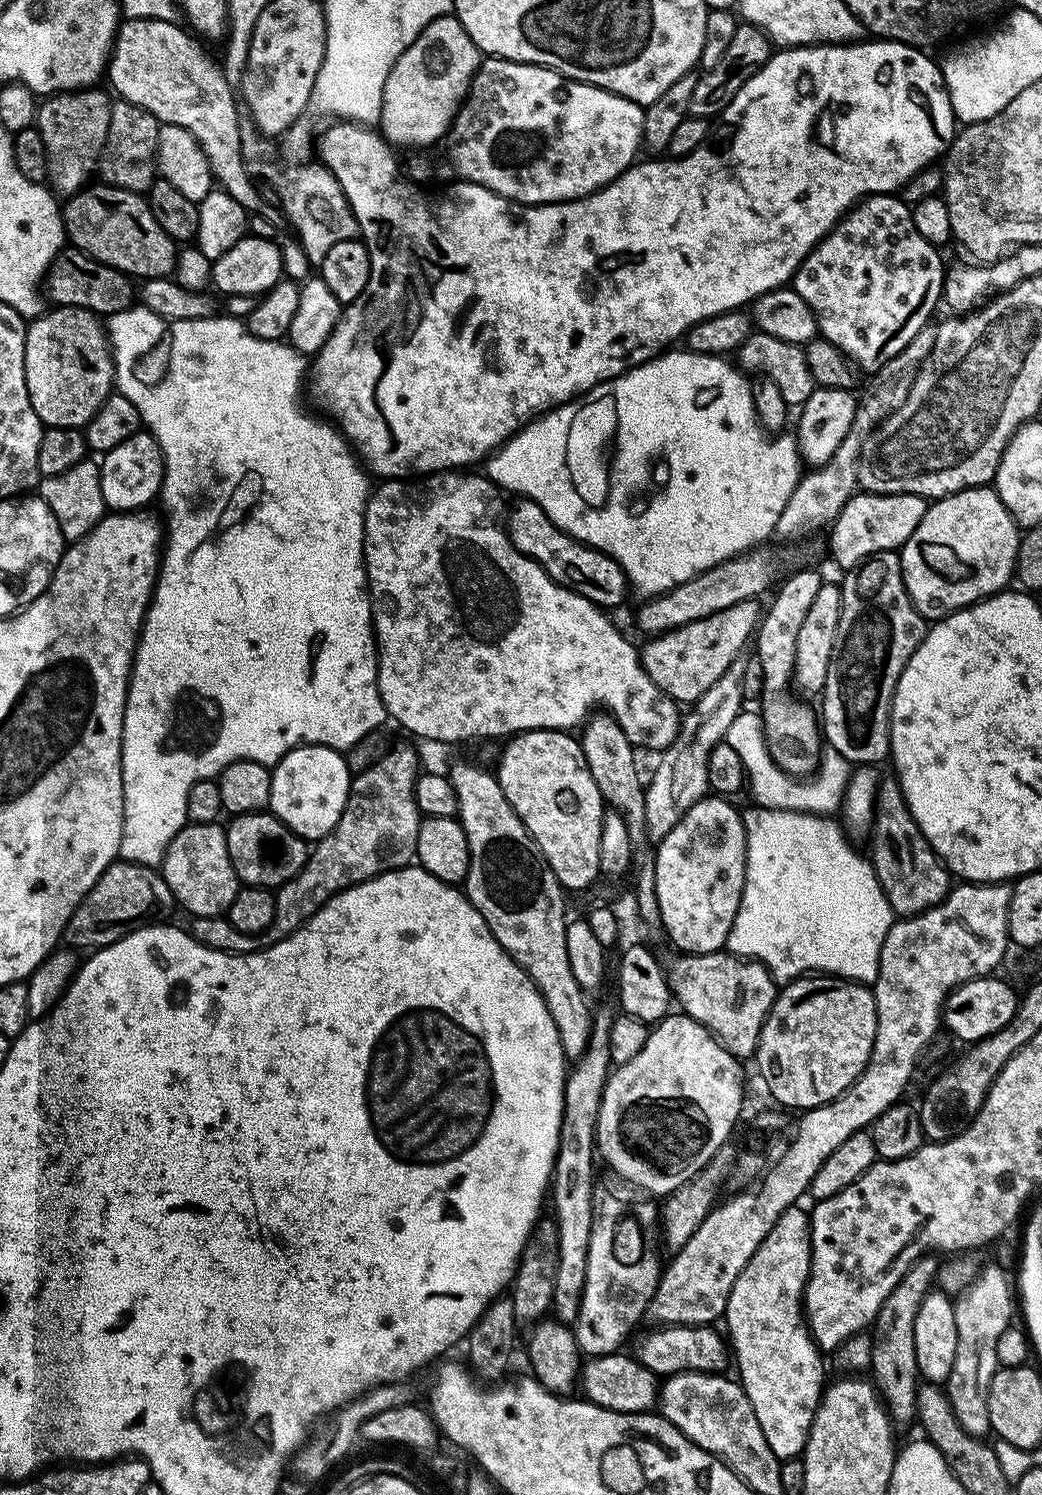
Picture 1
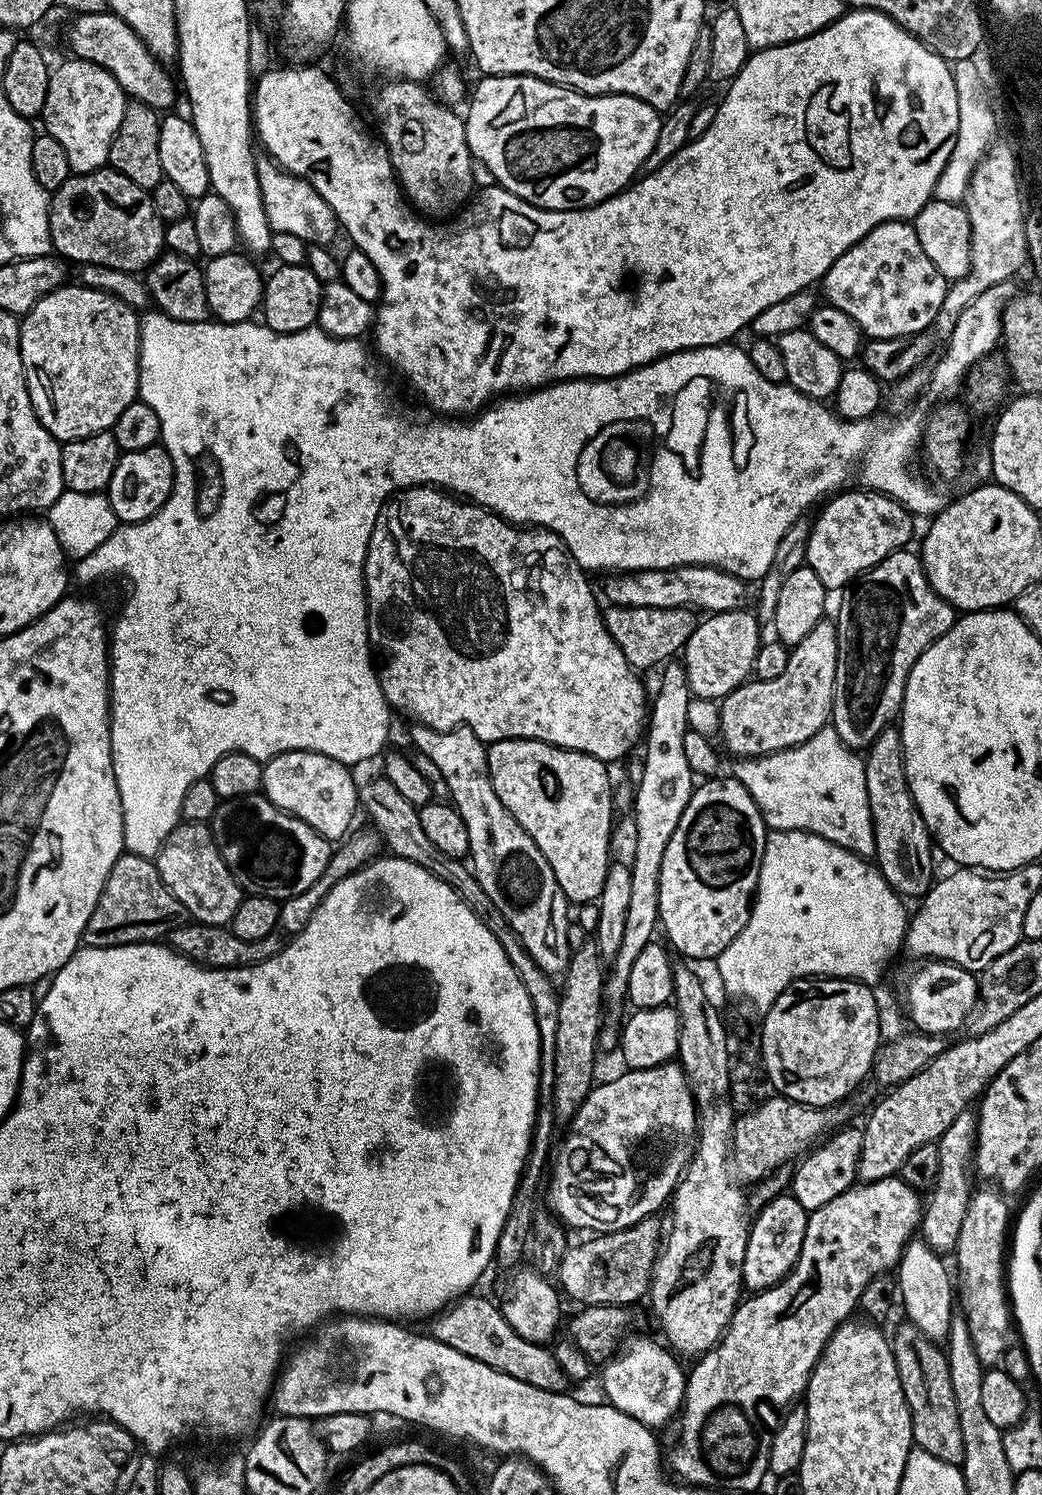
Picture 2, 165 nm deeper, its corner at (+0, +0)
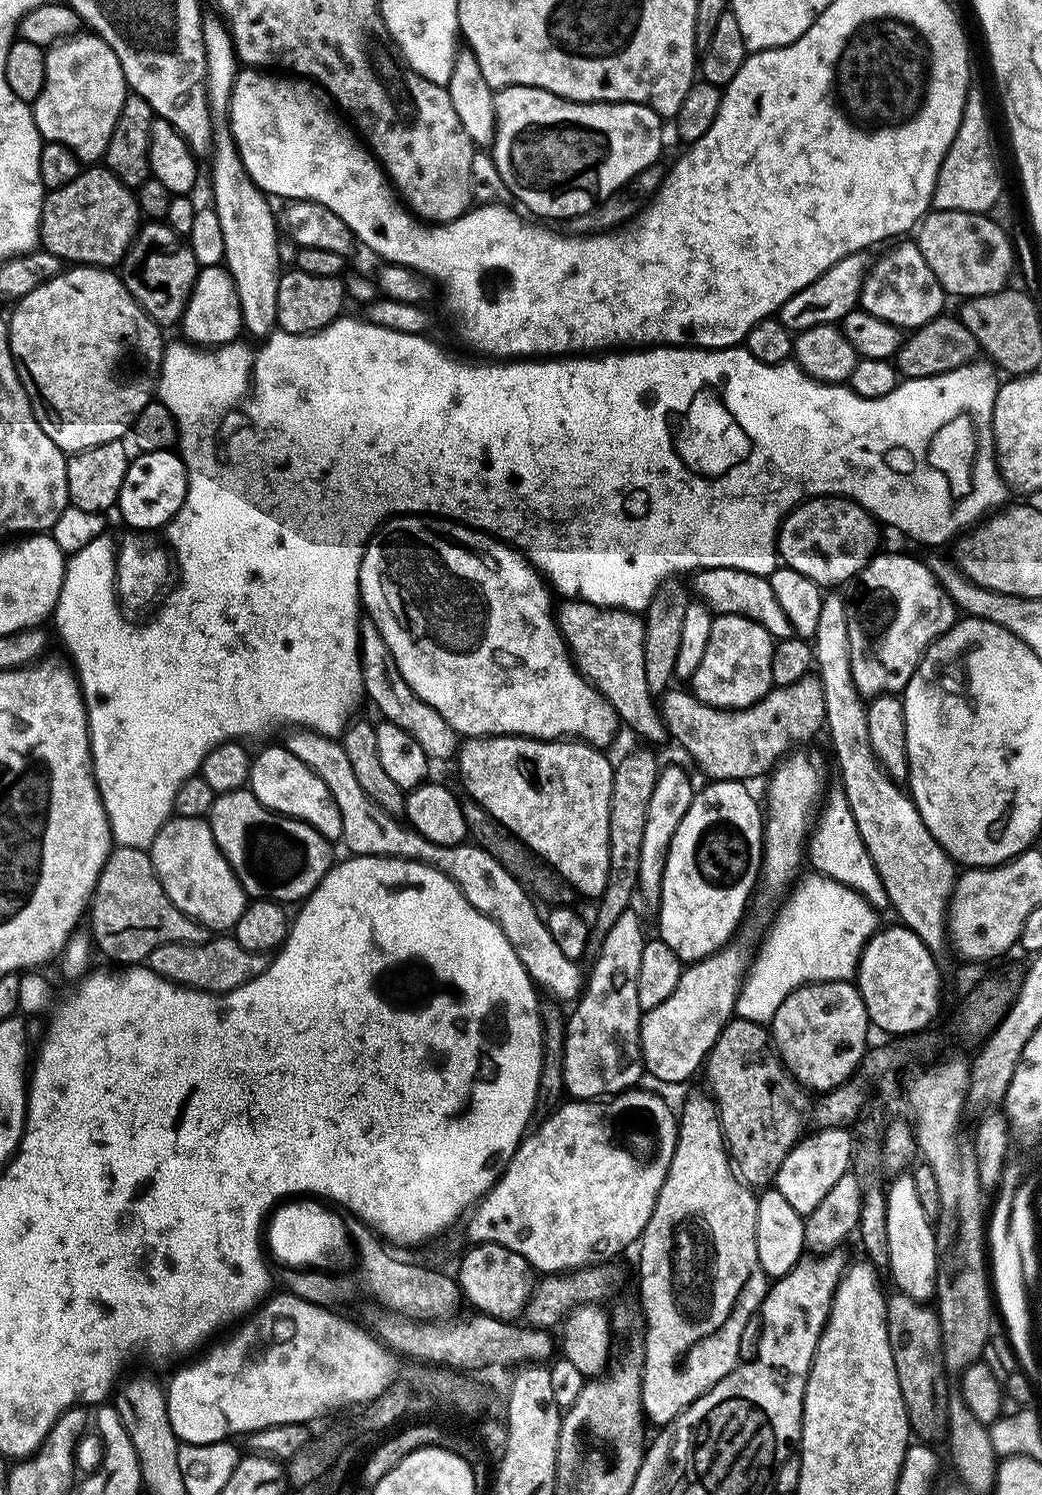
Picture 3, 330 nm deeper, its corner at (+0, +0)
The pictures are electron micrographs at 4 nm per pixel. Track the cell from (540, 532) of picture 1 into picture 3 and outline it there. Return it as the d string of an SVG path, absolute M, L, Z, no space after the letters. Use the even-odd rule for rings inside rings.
M714 567L697 571L692 579L694 580L690 586L695 597L715 615L746 616L762 625L774 640L793 637L789 619L770 589L767 577L734 570L733 567Z

